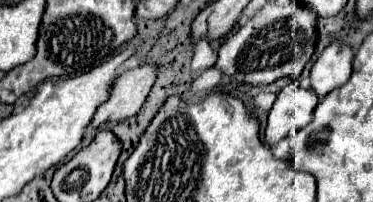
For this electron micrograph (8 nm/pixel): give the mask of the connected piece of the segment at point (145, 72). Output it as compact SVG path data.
M136 66L120 74L112 82L108 100L102 102L94 112L90 128L98 128L104 122L118 122L134 116L144 104L154 84L154 78L156 78L154 66Z

